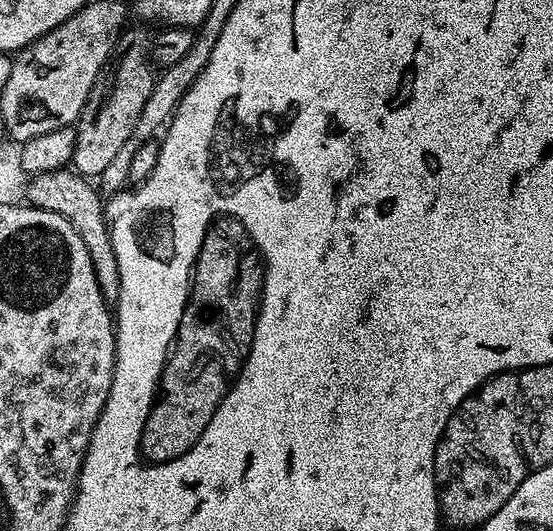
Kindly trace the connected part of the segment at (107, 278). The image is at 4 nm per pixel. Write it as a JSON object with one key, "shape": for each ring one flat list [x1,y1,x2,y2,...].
{"shape":[[69,168,48,171,47,173,36,173,27,181,30,182,26,185,25,200,36,206,37,209,56,211,56,215,64,215,64,219,68,219,68,223,72,223,72,227,76,227,80,239,84,239,84,243,88,247,88,253,92,255,92,267,96,271,96,283,100,283,103,299,107,303,117,302,120,295,120,267,116,263,116,251,112,249,110,226,106,220,106,207,103,198,98,198,97,191,90,186,93,184,86,177,71,171]]}

